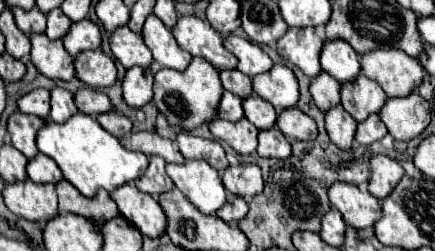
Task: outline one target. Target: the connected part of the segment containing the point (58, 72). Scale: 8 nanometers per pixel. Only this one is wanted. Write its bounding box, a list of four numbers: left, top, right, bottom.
[30,34,74,80]

